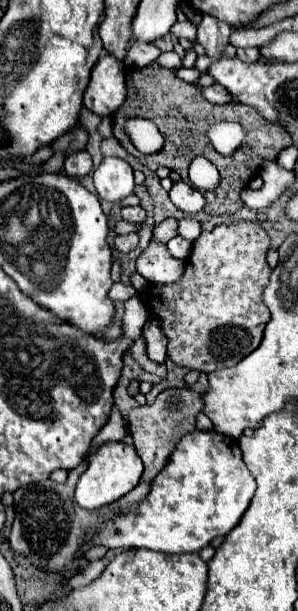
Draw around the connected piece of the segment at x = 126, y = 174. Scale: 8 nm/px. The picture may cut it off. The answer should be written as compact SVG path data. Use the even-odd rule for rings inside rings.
M105 157L93 173L95 189L101 199L117 203L119 199L133 193L133 169L119 157Z

